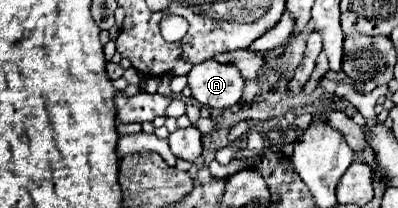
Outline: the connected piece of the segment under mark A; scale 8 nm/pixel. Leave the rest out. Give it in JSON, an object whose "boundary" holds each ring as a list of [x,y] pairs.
{"boundary":[[[212,59],[192,67],[188,73],[188,87],[200,105],[228,109],[240,101],[244,79],[234,65],[220,65]]]}

